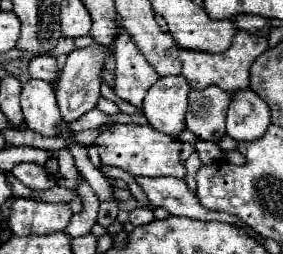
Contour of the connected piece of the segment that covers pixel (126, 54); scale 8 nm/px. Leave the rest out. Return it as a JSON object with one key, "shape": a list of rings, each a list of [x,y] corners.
{"shape":[[[118,27],[114,41],[114,57],[116,57],[116,75],[114,75],[114,93],[136,107],[142,107],[146,91],[158,81],[158,73],[146,63],[146,57],[134,47],[134,41],[126,35],[122,27]]]}

